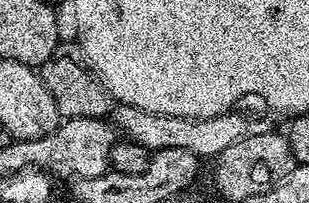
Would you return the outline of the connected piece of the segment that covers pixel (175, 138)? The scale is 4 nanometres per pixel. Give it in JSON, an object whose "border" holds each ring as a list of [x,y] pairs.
{"border":[[[116,104],[114,124],[120,130],[131,136],[134,144],[143,146],[148,151],[156,149],[189,149],[196,153],[200,159],[214,159],[225,147],[233,147],[243,137],[248,136],[247,121],[236,111],[221,113],[217,117],[174,117],[173,115],[161,115],[150,113],[144,109],[138,109],[132,105]]]}

